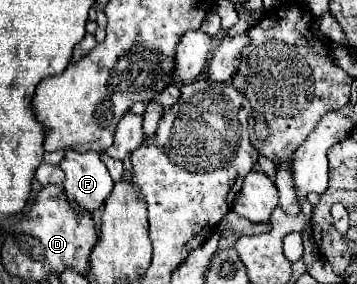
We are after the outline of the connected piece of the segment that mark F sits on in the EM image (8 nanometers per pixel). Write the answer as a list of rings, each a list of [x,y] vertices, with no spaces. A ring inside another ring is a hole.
[[[65,150],[59,166],[65,172],[65,194],[77,210],[95,212],[113,190],[113,180],[95,150],[85,154]]]

